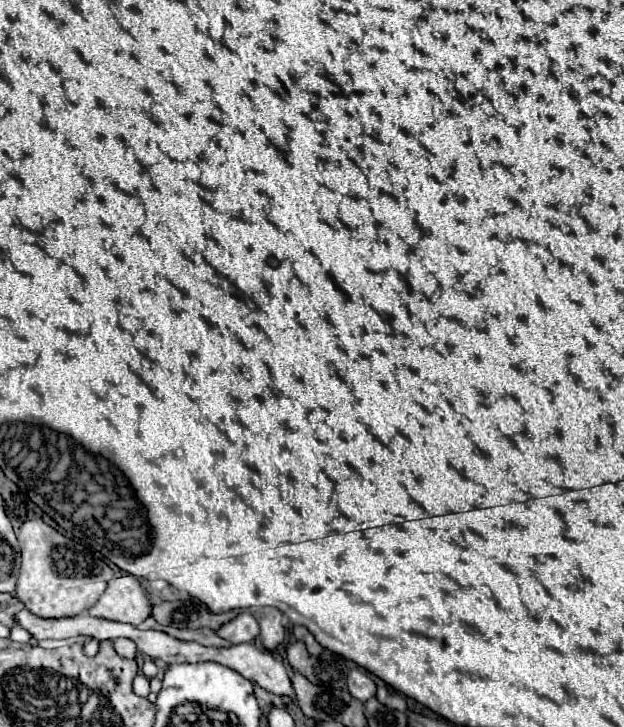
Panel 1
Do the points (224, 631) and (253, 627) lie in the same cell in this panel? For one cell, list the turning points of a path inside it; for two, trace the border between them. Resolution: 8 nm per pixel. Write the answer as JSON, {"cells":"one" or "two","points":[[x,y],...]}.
{"cells":"one","points":[[241,619]]}

